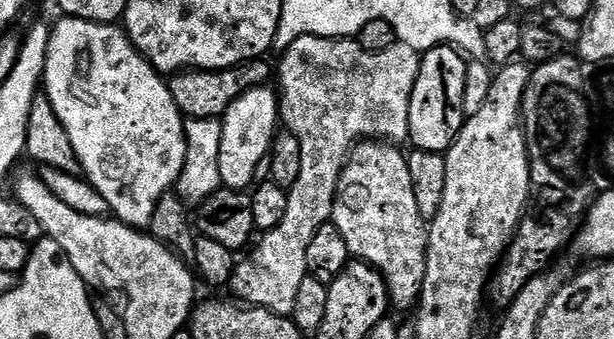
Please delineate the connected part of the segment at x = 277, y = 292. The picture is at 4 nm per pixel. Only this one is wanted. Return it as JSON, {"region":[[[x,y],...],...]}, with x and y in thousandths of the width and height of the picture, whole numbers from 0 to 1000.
{"region":[[[507,100],[484,112],[458,171],[459,186],[450,195],[451,263],[456,268],[456,360],[489,413],[489,519],[469,563],[469,625],[463,625],[463,649],[456,649],[448,678],[432,681],[425,693],[427,717],[412,729],[414,752],[402,773],[389,770],[383,782],[378,858],[383,867],[379,876],[396,894],[471,932],[476,909],[482,909],[482,858],[502,814],[502,720],[520,673],[539,652],[550,534],[572,442],[591,413],[655,425],[666,410],[664,319],[687,174],[682,150],[650,121],[638,142],[625,142],[625,153],[599,153],[586,142],[581,118],[516,112]]]}

